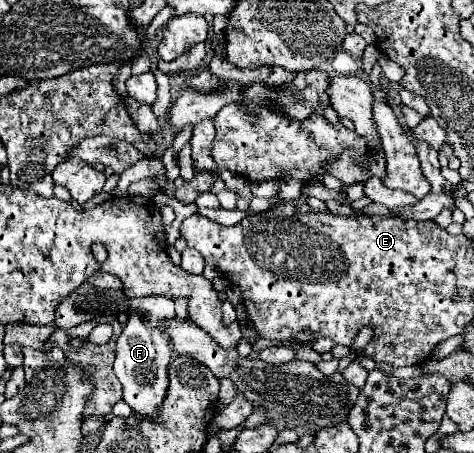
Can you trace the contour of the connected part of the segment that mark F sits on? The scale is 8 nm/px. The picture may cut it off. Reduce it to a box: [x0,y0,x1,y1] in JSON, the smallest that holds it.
[114,296,174,420]

